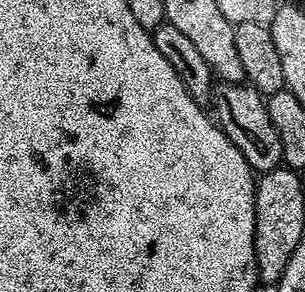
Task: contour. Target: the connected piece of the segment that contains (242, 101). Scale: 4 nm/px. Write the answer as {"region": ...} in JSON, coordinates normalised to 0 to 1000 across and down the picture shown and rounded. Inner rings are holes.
{"region":[[[718,281],[695,315],[698,353],[698,404],[748,483],[761,483],[761,497],[800,524],[800,551],[813,551],[823,586],[856,592],[928,568],[918,455],[905,455],[905,428],[892,428],[892,408],[879,401],[869,336],[836,298],[803,281]]]}

